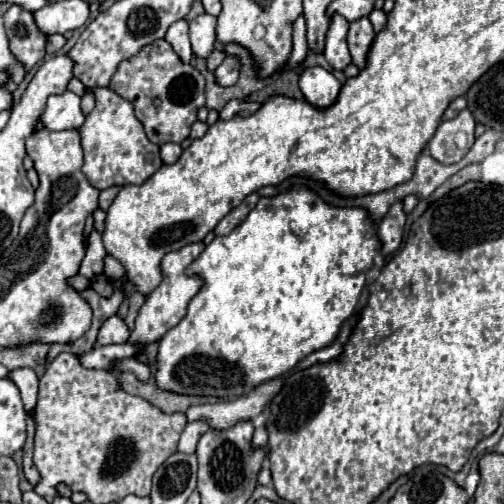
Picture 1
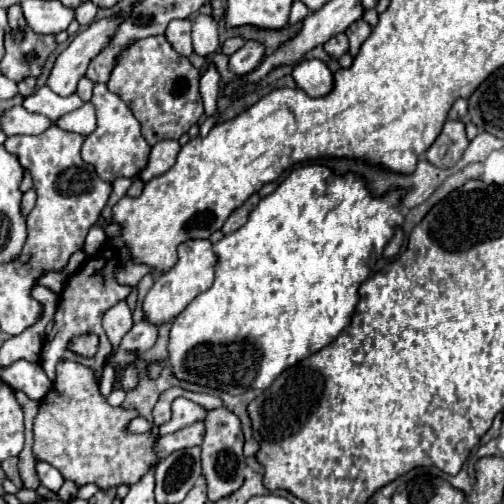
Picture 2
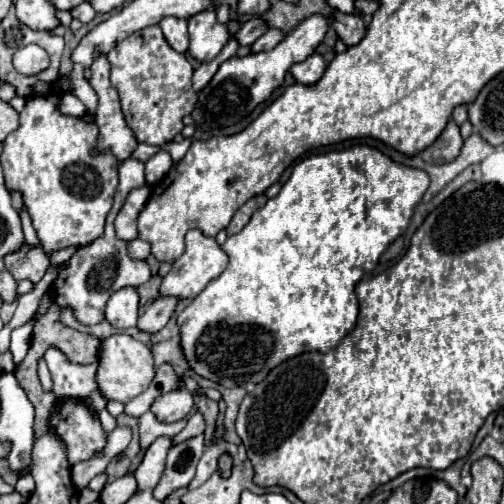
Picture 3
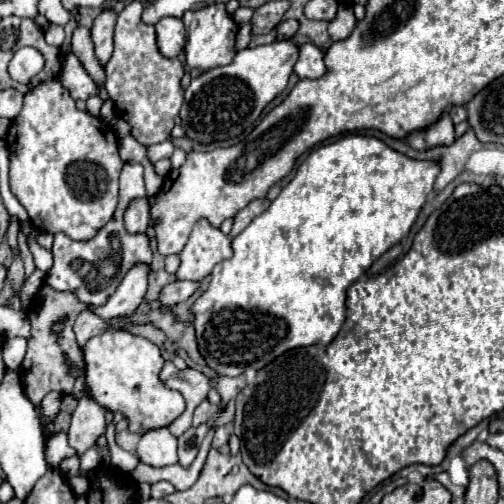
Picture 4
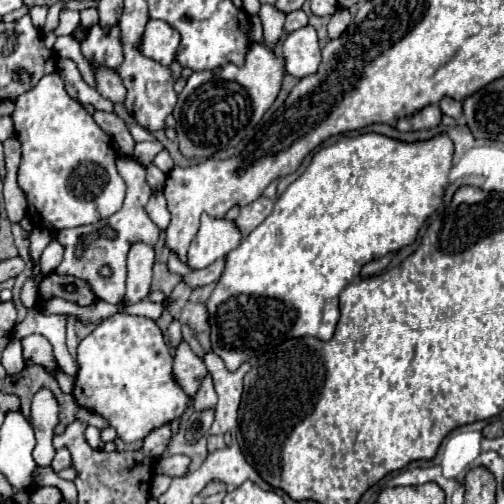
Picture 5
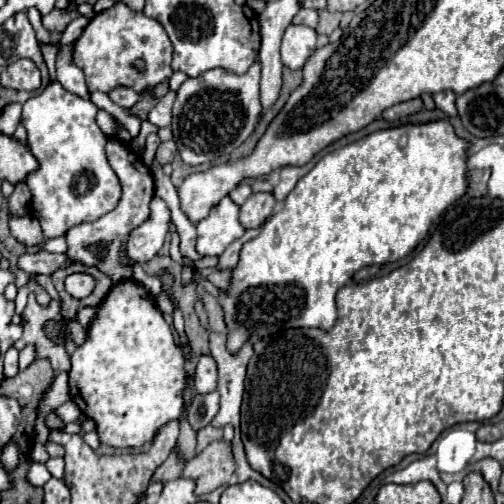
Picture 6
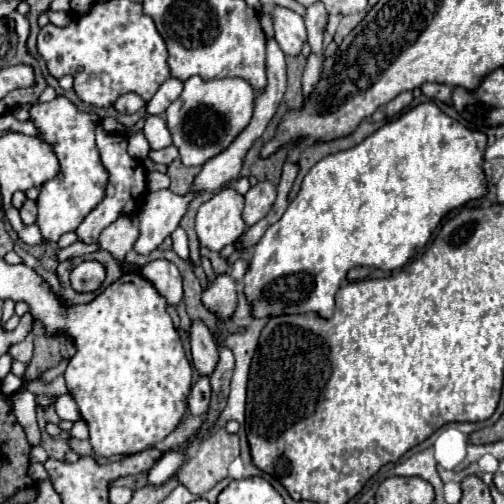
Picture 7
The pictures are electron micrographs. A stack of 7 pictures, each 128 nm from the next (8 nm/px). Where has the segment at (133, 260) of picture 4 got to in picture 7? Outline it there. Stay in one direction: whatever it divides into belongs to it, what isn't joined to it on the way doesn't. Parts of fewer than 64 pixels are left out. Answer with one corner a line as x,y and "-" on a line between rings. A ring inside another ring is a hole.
98,124
96,128
96,146
98,146
98,152
100,152
100,158
102,158
102,164
104,168
108,170
110,174
110,180
108,180
108,188
106,188
106,198
84,218
84,222
76,228
76,236
80,242
84,244
96,244
98,242
98,236
100,232
110,226
114,220
118,220
120,216
130,216
130,214
136,214
140,204
142,204
142,194
146,194
146,170
144,170
144,164
138,162
136,158
132,158
128,152
126,152
126,136
122,134
108,134
102,130
102,126

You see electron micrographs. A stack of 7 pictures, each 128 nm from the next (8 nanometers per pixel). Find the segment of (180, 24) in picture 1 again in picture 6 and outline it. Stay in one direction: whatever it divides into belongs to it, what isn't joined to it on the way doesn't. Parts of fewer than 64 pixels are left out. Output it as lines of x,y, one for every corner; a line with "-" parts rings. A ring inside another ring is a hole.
124,2
96,14
74,46
74,64
84,70
90,92
110,92
118,86
130,86
132,90
142,92
144,88
156,86
172,76
170,62
172,42
164,26
158,20
144,16
142,12
132,12
-
138,58
146,60
144,72
132,68
132,62

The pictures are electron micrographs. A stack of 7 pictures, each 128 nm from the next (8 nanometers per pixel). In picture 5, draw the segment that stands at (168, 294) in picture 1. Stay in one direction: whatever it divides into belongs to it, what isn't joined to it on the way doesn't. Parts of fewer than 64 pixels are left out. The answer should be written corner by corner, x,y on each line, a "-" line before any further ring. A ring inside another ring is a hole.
202,214
200,230
188,250
188,268
200,270
210,266
212,262
224,258
230,250
234,250
240,240
242,236
234,222
216,220
208,214

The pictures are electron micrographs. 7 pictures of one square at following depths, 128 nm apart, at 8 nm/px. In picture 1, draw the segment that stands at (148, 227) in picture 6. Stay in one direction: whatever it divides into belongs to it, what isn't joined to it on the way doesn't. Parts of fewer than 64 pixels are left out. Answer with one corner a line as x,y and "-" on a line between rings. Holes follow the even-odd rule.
110,316
110,318
102,324
102,328
100,328
100,332
98,332
98,344
102,344
102,346
122,344
122,342
128,340
128,332
130,332
130,330
128,330
128,326
124,324
122,318

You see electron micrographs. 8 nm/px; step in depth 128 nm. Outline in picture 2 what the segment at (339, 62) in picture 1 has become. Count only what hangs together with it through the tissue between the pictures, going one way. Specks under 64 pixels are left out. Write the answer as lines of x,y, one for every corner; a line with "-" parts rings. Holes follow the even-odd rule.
344,32
332,36
329,41
323,45
324,50
330,55
330,58
338,60
342,54
348,52
348,38

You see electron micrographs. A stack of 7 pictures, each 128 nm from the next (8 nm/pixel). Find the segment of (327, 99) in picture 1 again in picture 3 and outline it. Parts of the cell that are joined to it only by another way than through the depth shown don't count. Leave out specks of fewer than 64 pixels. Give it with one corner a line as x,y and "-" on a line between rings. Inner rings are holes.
312,54
312,56
308,56
308,60
294,64
290,68
290,74
296,78
296,82
300,82
304,86
314,86
322,78
324,70
326,70
324,58
320,54

